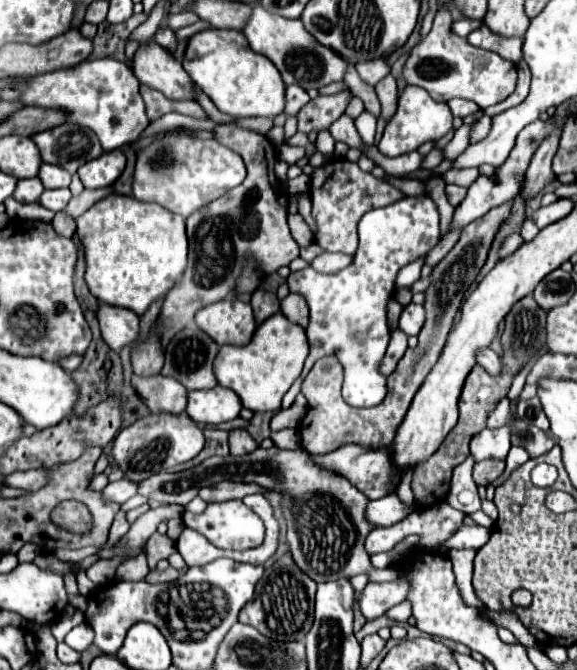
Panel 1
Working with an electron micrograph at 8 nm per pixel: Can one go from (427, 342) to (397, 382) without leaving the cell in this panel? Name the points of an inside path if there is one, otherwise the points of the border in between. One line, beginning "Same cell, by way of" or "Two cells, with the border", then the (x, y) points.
Same cell, by way of (408, 360)

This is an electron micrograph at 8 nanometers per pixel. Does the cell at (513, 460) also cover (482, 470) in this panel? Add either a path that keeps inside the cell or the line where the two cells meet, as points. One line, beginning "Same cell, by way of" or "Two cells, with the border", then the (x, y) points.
Two cells, with the border (492, 484), (496, 479), (498, 479), (498, 477), (500, 477), (500, 475), (504, 474), (506, 468), (505, 460)

